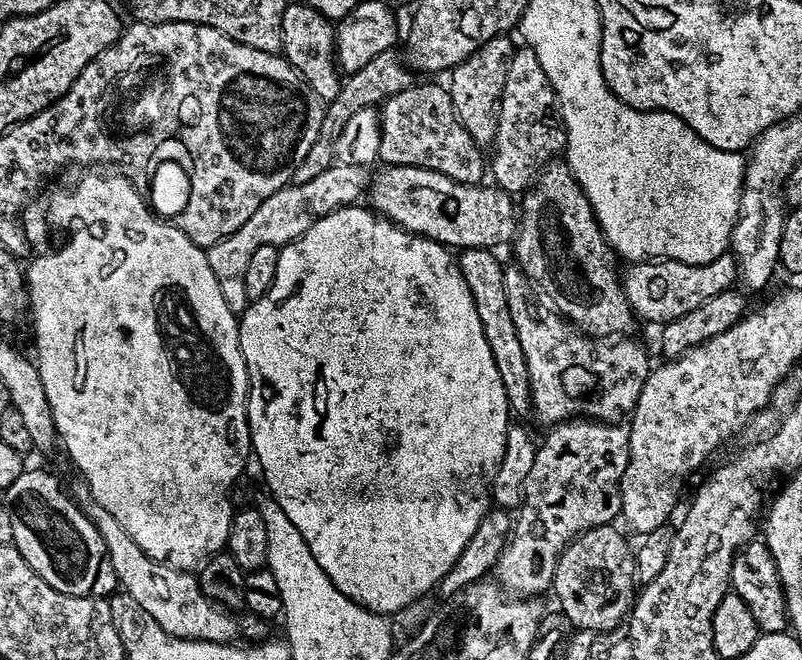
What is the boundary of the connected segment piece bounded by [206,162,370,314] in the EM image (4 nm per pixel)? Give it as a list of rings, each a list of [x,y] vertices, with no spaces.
[[[334,162],[318,178],[310,178],[310,182],[301,184],[289,183],[288,187],[280,188],[250,218],[246,218],[243,226],[238,226],[234,234],[227,236],[222,242],[207,248],[210,270],[214,270],[214,278],[218,278],[218,290],[222,290],[222,298],[226,298],[226,306],[237,314],[242,314],[249,306],[248,295],[246,294],[246,265],[254,255],[258,246],[270,246],[275,244],[283,246],[292,240],[297,240],[318,218],[326,218],[339,208],[351,208],[357,202],[365,199],[370,183],[370,172],[365,166],[350,166]]]

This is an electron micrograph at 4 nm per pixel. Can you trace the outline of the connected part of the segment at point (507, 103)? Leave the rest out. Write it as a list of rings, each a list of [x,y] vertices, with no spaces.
[[[520,46],[512,53],[512,61],[508,67],[504,90],[500,95],[500,106],[496,109],[496,153],[490,156],[490,176],[493,176],[495,187],[504,189],[509,194],[520,194],[532,187],[538,173],[556,156],[565,151],[568,139],[564,133],[564,125],[558,115],[556,91],[546,78],[546,70],[542,70],[542,62],[538,62],[538,54],[527,46]]]

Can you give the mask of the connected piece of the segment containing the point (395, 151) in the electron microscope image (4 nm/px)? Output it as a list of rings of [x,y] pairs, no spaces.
[[[413,83],[412,87],[394,94],[385,100],[378,112],[380,126],[379,159],[385,165],[401,164],[402,166],[418,166],[438,170],[446,174],[446,178],[454,178],[463,184],[479,184],[486,176],[486,156],[483,156],[481,145],[470,138],[470,134],[462,126],[458,114],[454,110],[454,102],[450,98],[447,87],[441,84]]]

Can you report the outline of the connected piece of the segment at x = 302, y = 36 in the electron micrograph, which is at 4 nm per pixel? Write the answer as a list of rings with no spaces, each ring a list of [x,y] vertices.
[[[302,2],[285,3],[282,14],[282,55],[300,71],[300,76],[321,98],[338,94],[342,83],[336,63],[336,30],[333,21]]]

